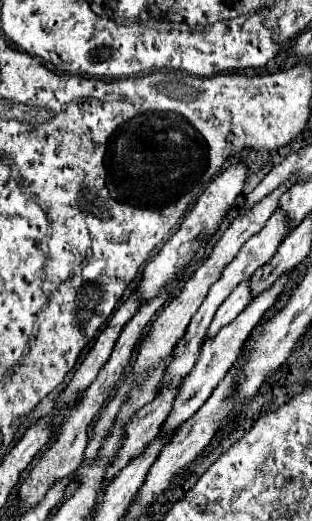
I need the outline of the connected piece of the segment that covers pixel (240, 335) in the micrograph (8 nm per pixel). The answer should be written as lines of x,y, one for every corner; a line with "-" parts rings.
289,273
281,275
281,279
279,279
269,291
265,291
265,295
257,295
257,299
253,299
253,301
245,307
245,311
243,311
233,323
225,325
213,339
207,339
207,341
203,343
195,367
191,369
191,373
189,373
189,375
183,379
183,383
179,385
177,397
175,397
175,401
173,401
173,409
171,409
169,417
165,419
165,423
161,425
161,431
159,431
161,437
173,433
181,423
185,423
185,421
209,399
209,395
213,393
213,389
217,387
217,383
225,377
225,373
229,371
229,367
233,367
233,359
237,359
237,351
241,351
241,343
249,337
249,331
259,323
259,319
267,313
267,309
273,307
273,303
277,301
279,293
283,291
287,279
289,279

